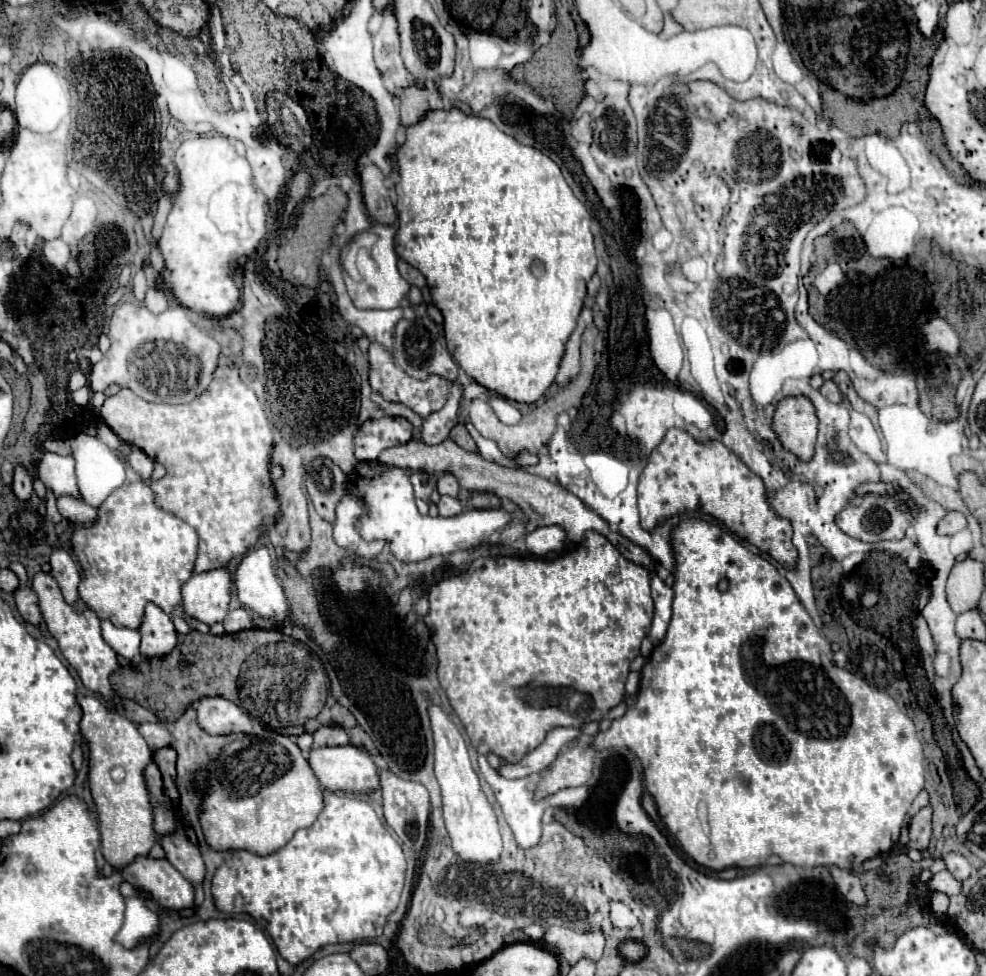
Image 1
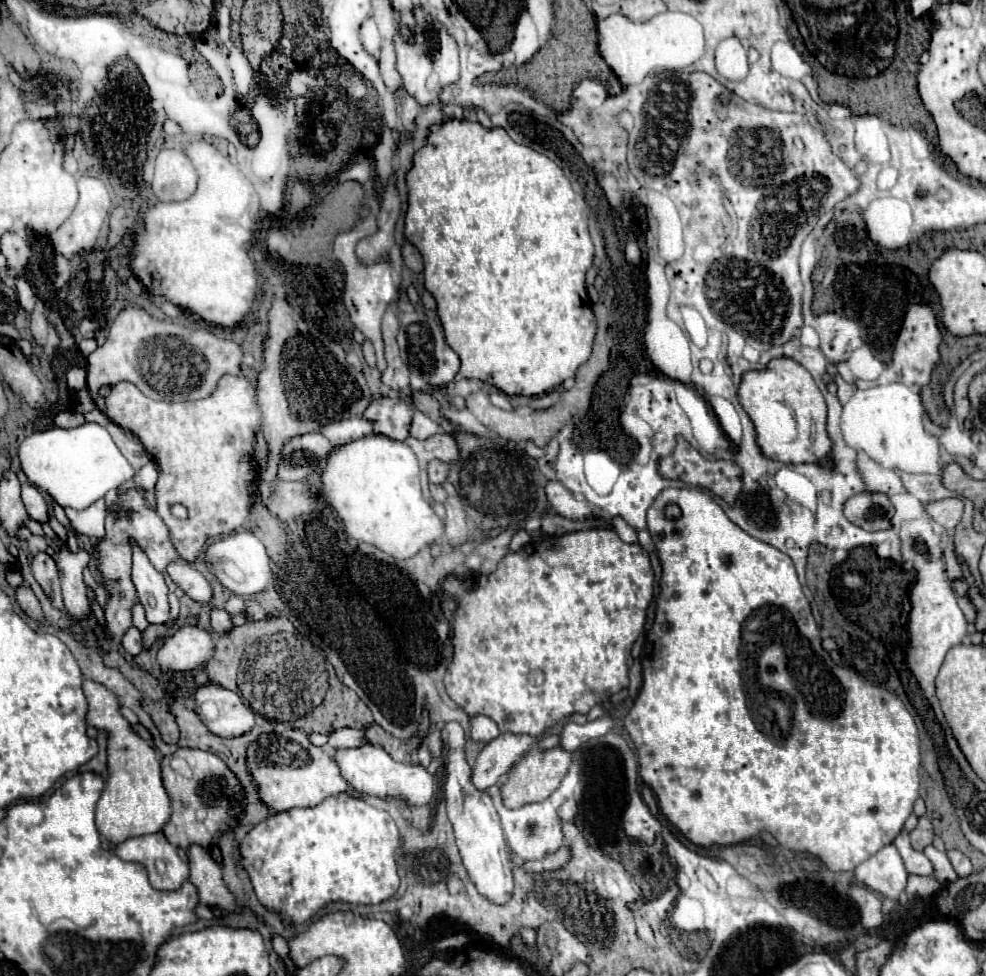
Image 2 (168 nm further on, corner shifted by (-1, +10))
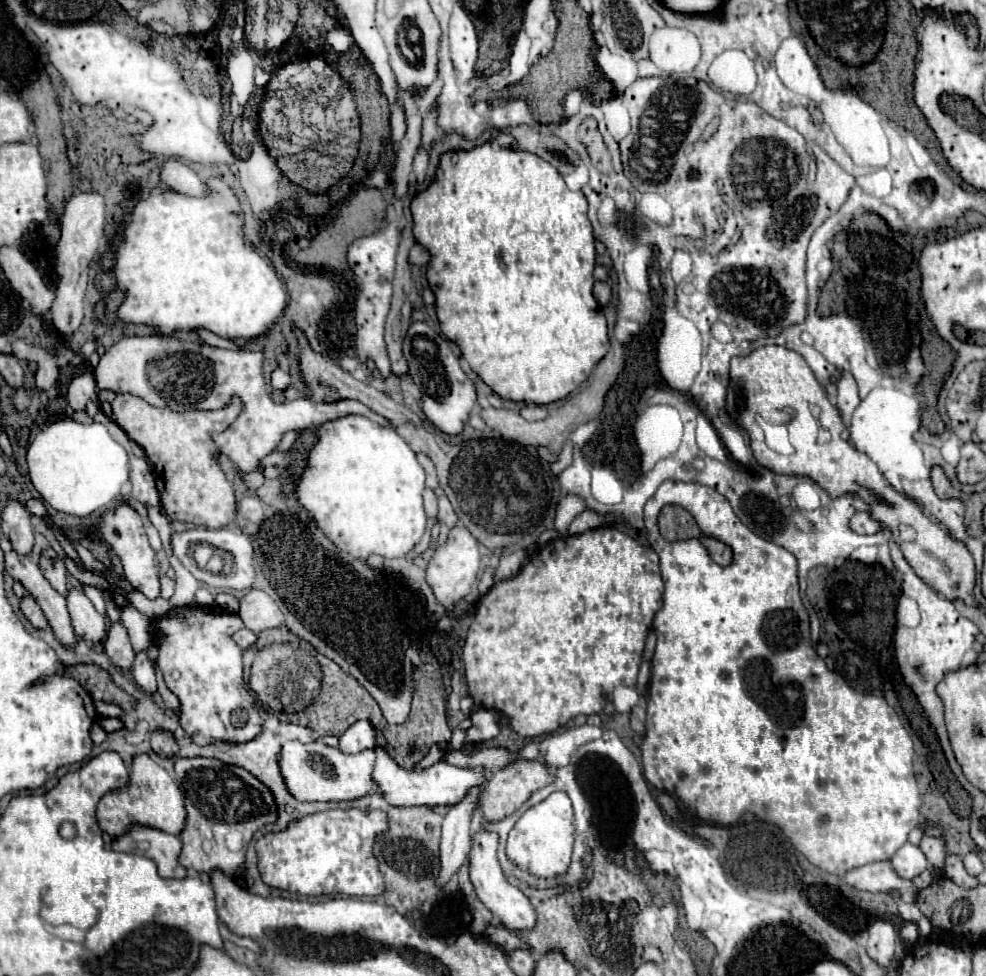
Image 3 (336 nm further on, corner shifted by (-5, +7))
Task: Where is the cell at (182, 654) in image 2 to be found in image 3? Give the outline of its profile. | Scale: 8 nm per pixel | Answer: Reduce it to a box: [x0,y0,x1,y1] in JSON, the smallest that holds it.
[153,606,263,746]

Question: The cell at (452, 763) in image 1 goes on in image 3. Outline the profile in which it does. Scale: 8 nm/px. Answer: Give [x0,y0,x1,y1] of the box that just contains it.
[469,832,537,932]

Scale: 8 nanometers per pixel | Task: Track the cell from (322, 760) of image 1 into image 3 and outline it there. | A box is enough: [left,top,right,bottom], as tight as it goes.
[373,748,487,806]

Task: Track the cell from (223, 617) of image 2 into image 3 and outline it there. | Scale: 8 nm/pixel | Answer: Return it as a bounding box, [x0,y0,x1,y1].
[235,628,257,650]

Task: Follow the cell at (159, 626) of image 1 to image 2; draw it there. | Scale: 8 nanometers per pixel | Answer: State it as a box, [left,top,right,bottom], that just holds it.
[133,545,169,623]

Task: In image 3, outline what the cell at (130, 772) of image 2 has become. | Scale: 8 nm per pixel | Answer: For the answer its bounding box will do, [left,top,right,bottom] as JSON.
[97,754,187,836]

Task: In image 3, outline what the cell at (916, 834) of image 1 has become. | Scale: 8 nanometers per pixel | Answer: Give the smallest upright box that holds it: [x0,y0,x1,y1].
[919,836,945,870]

